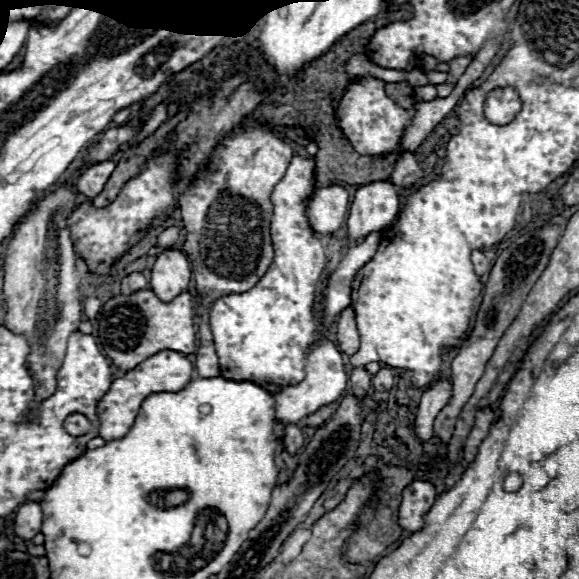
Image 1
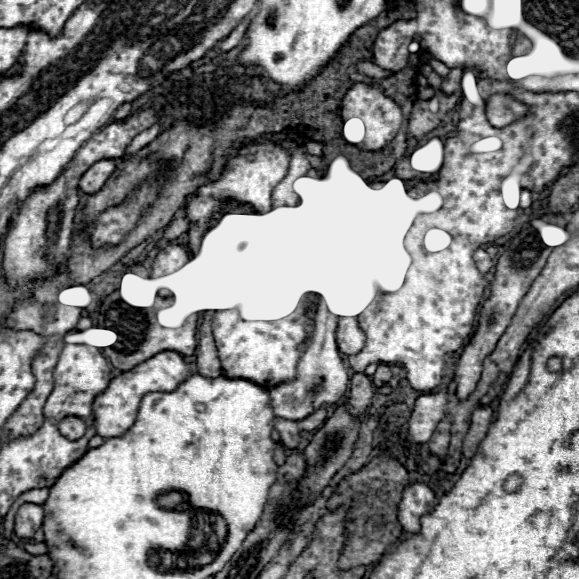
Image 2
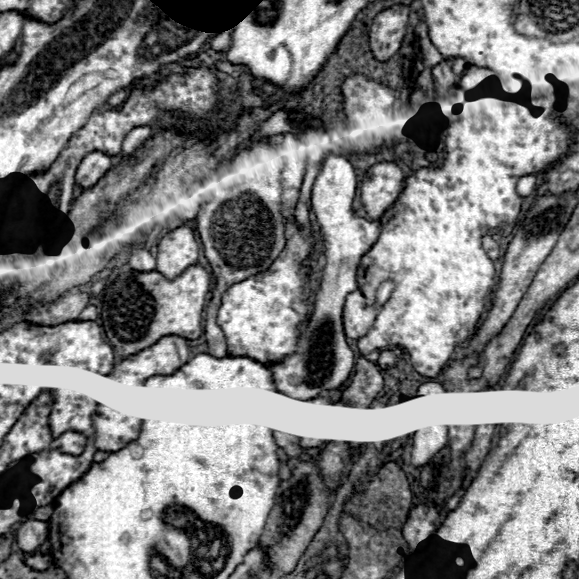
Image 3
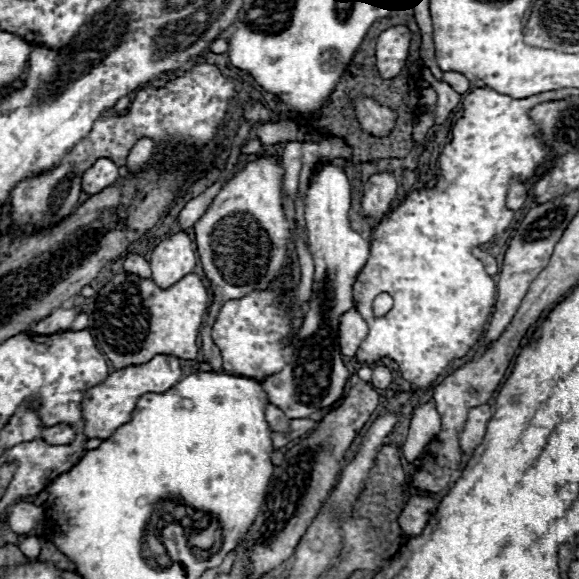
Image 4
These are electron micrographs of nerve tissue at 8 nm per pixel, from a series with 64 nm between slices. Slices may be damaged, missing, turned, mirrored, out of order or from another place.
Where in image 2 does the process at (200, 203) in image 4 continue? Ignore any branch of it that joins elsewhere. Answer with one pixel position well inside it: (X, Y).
(182, 225)

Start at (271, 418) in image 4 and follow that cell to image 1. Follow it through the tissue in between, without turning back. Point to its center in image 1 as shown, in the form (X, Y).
(294, 439)

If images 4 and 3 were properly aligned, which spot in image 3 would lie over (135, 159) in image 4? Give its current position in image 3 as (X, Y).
(130, 152)

